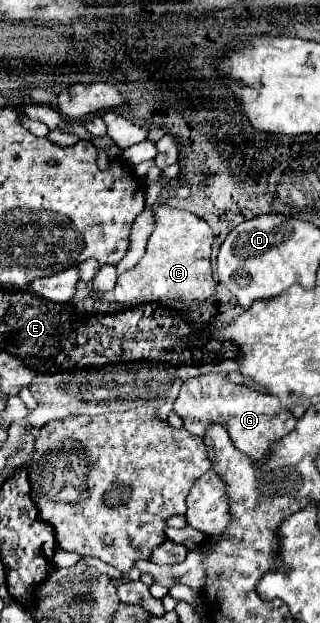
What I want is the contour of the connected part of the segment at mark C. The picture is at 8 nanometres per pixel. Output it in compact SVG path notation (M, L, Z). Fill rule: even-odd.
M159 205L153 209L155 229L147 241L147 253L129 271L117 277L113 289L117 289L119 301L129 301L133 305L141 303L163 303L171 299L183 301L205 301L215 289L211 275L211 227L189 211L181 211L169 205Z

